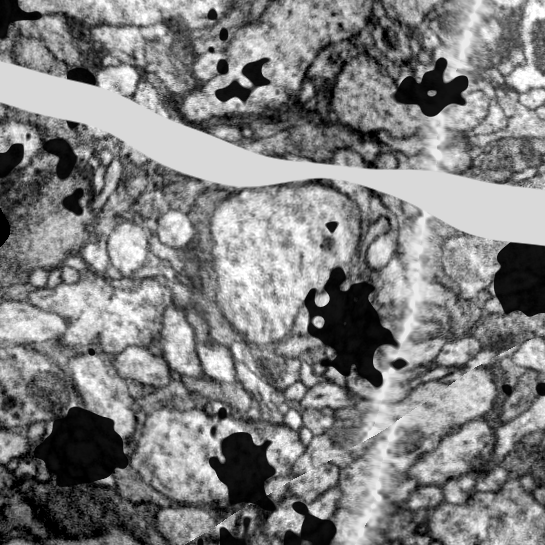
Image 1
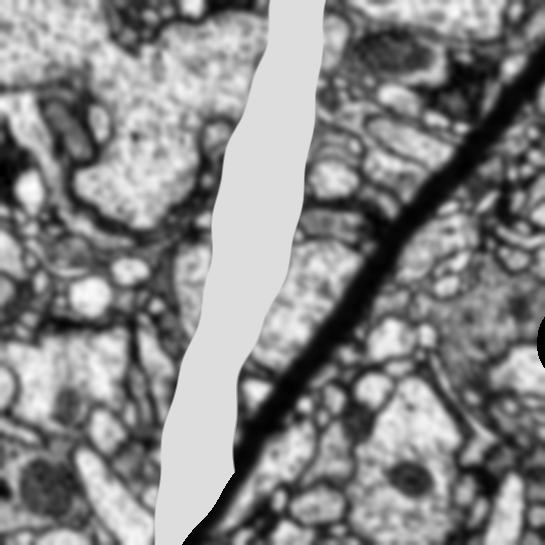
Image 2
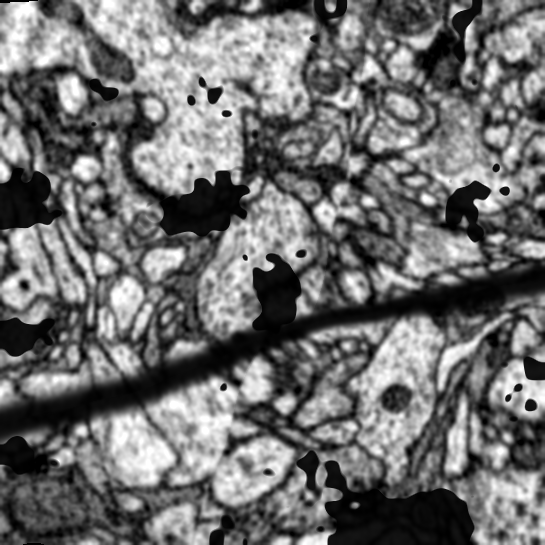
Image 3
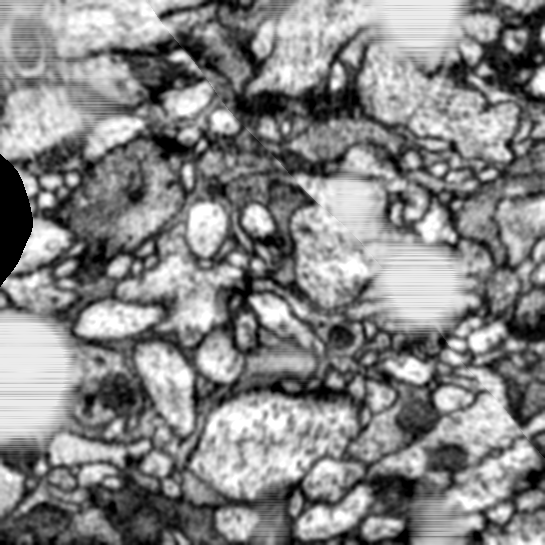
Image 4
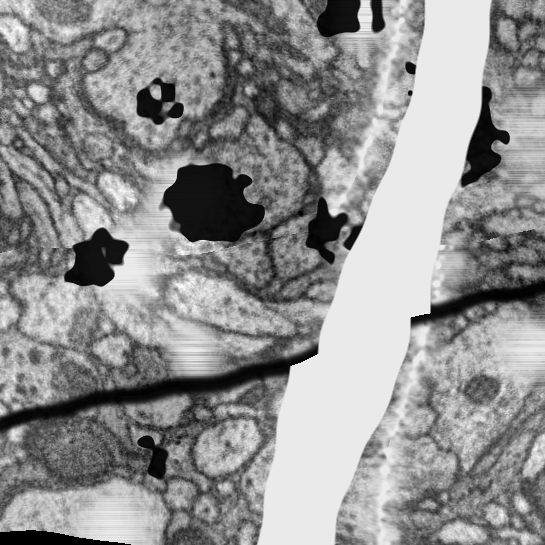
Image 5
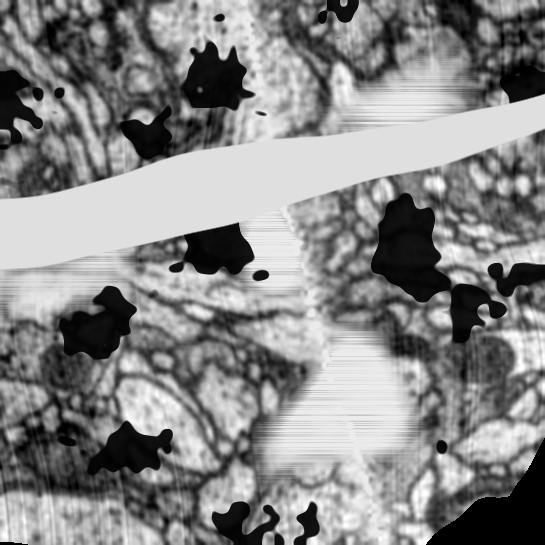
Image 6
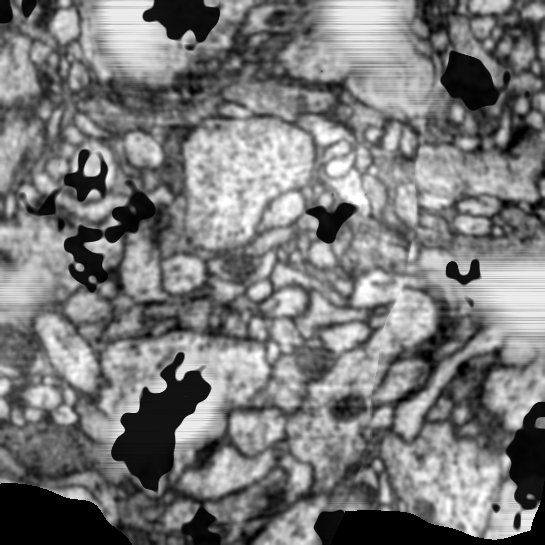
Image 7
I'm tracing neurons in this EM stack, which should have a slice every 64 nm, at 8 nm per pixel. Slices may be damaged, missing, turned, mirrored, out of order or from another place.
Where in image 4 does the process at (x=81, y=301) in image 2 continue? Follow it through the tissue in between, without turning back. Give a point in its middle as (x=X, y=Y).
(x=207, y=224)

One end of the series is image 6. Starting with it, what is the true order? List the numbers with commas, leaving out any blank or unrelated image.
6, 5, 3, 2, 7, 1, 4

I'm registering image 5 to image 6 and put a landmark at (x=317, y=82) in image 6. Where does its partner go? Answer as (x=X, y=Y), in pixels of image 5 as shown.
(x=305, y=169)

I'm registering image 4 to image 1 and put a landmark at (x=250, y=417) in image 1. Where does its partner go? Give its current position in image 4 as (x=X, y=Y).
(x=310, y=391)

